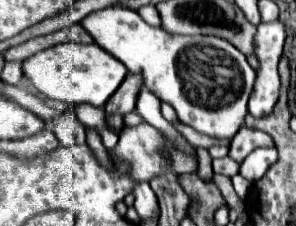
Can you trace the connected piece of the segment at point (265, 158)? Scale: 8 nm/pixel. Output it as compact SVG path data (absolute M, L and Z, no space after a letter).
M258 148L256 152L252 152L244 164L240 166L240 174L248 180L248 182L258 182L262 178L262 174L268 170L268 166L272 162L276 162L276 148Z

